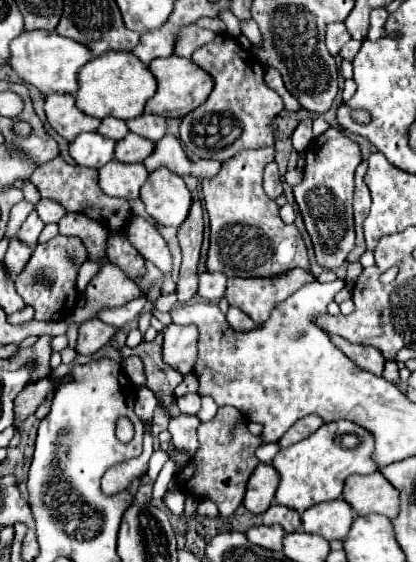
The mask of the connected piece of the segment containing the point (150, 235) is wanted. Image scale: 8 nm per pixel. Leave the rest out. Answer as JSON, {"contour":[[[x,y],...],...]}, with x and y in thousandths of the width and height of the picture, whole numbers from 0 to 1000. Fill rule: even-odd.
{"contour":[[[320,384],[310,391],[310,402],[300,406],[310,431],[325,438],[325,445],[349,459],[363,463],[377,477],[394,486],[392,523],[406,523],[421,516],[421,502],[413,498],[416,463],[406,452],[406,441],[373,402],[358,399],[344,384]]]}

